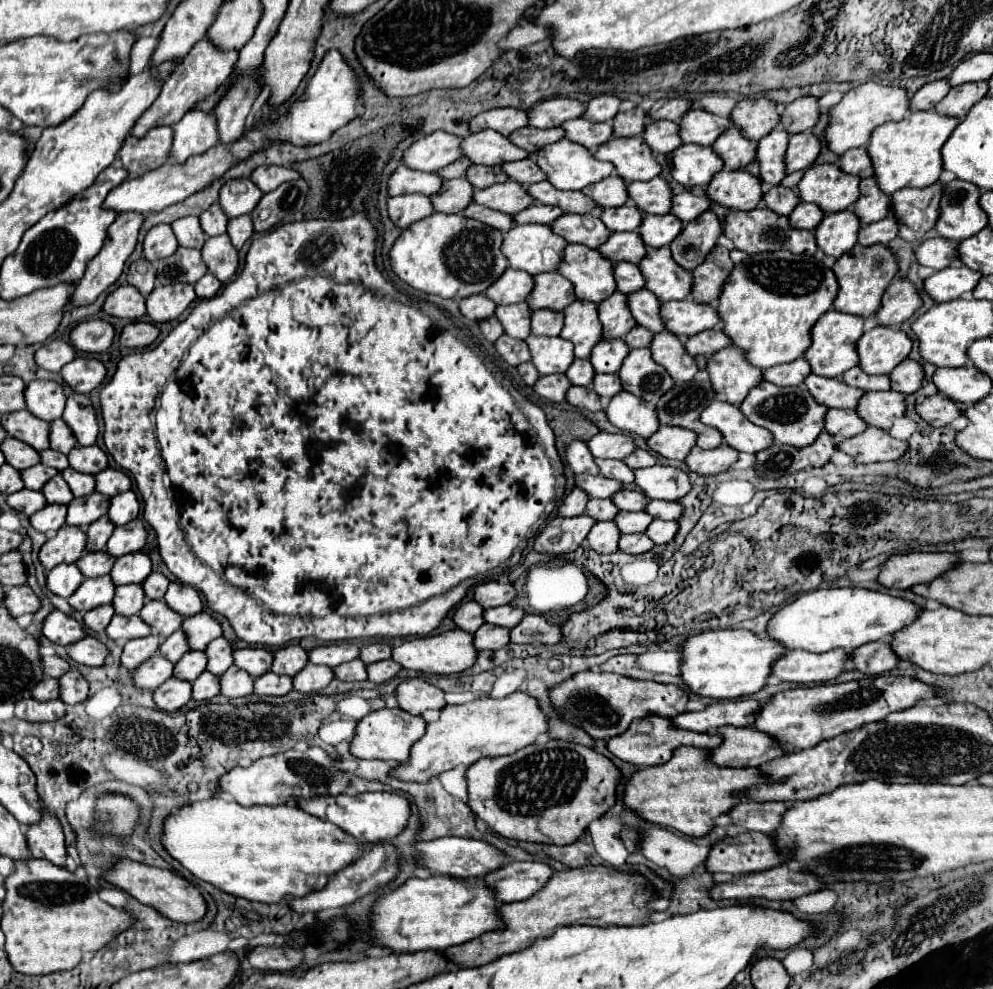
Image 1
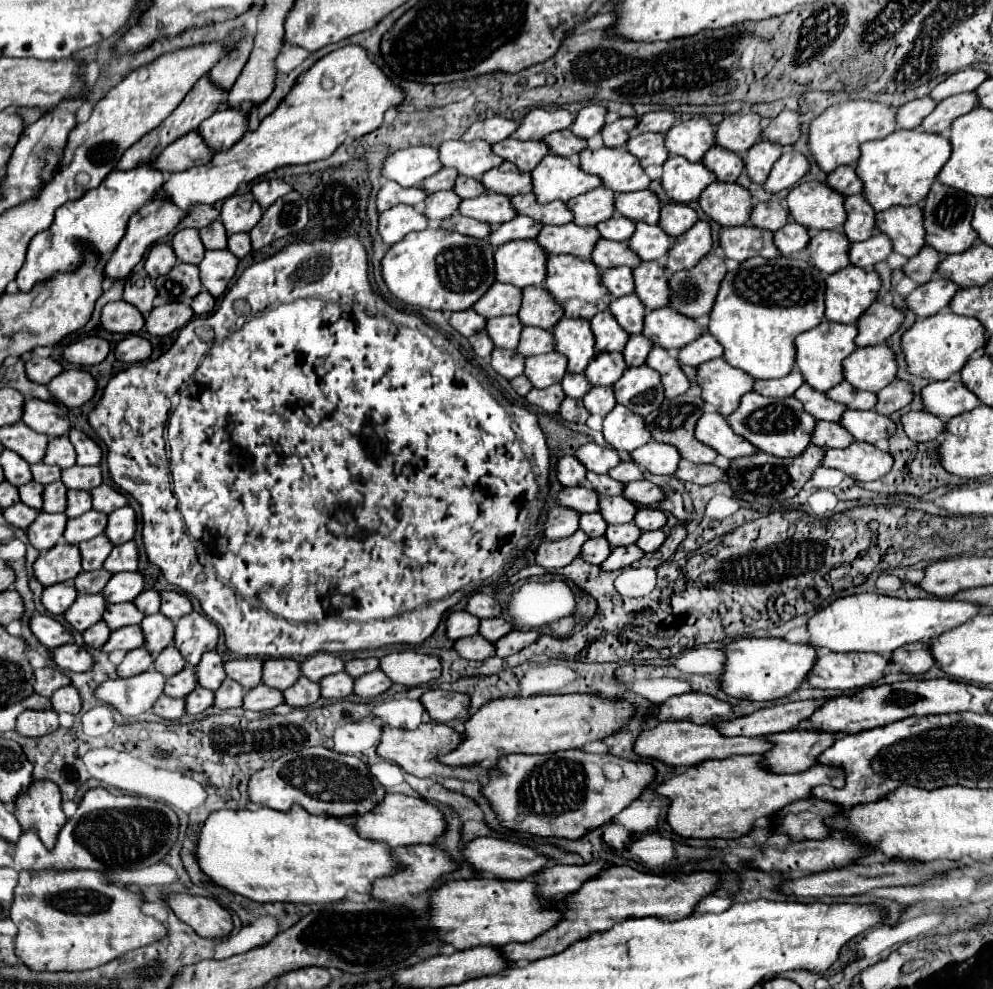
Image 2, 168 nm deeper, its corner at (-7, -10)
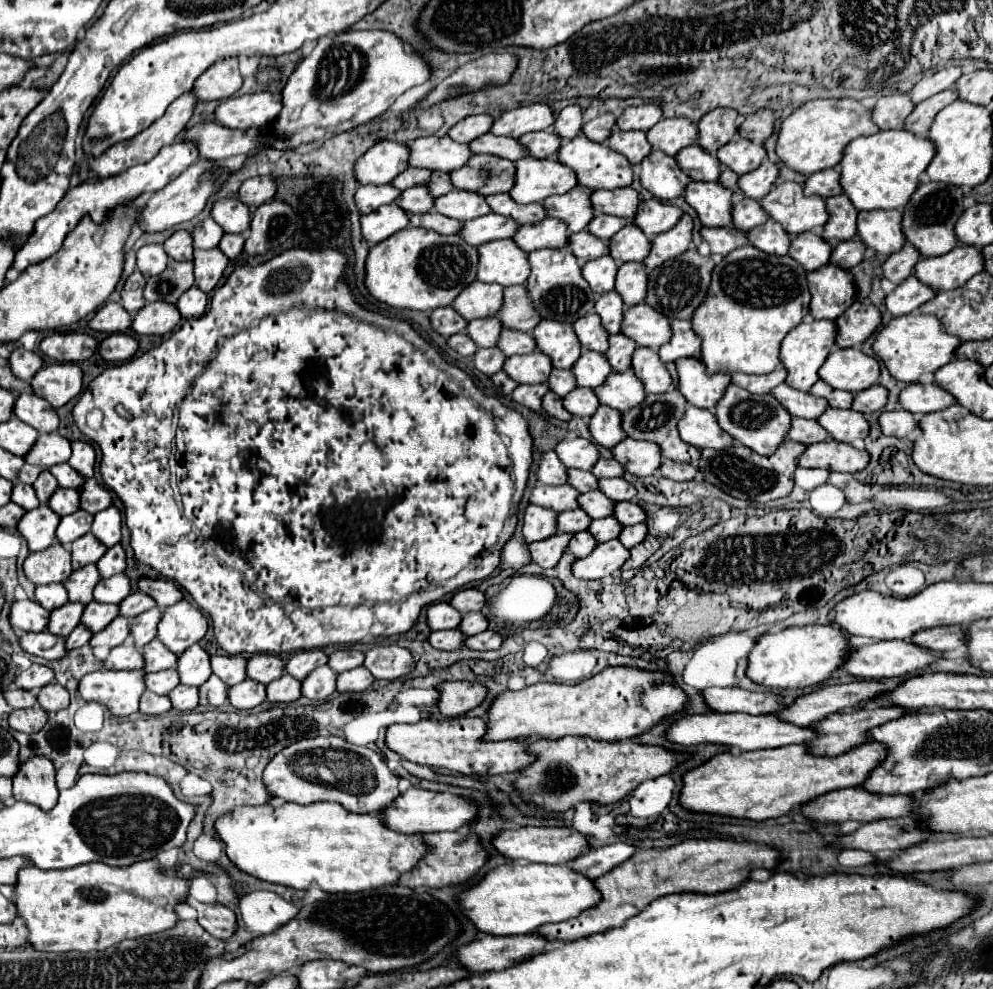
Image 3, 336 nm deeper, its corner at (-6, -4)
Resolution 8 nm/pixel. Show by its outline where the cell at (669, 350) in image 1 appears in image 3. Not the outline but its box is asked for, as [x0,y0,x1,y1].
[632,347,672,393]

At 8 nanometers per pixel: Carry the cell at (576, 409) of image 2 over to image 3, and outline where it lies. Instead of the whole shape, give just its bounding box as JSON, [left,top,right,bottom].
[542,391,572,421]

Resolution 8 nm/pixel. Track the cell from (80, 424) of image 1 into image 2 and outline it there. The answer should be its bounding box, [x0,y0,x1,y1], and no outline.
[69,427,101,465]

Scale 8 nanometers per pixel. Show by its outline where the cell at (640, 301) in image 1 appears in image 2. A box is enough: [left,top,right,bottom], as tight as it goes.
[609,295,645,335]

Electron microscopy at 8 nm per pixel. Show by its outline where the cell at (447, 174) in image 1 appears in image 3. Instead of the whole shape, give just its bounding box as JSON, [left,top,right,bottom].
[392,169,430,191]

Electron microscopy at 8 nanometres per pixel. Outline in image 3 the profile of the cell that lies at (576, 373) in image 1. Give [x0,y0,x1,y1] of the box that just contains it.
[546,369,576,397]

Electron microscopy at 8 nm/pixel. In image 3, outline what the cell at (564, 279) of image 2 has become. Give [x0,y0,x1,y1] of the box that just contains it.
[526,247,596,323]

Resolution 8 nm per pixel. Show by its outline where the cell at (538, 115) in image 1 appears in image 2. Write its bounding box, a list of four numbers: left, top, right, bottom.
[515,107,575,141]

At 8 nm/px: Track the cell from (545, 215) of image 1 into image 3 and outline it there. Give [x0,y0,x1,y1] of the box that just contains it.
[456,213,518,247]

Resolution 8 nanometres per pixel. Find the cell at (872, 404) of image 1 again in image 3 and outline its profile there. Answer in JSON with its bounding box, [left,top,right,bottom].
[820,409,870,443]

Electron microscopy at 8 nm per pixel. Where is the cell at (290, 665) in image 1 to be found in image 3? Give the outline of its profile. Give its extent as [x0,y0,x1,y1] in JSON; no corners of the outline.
[246,655,284,685]

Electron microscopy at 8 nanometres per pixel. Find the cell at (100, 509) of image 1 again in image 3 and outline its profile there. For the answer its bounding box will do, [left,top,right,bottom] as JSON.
[56,511,92,545]

